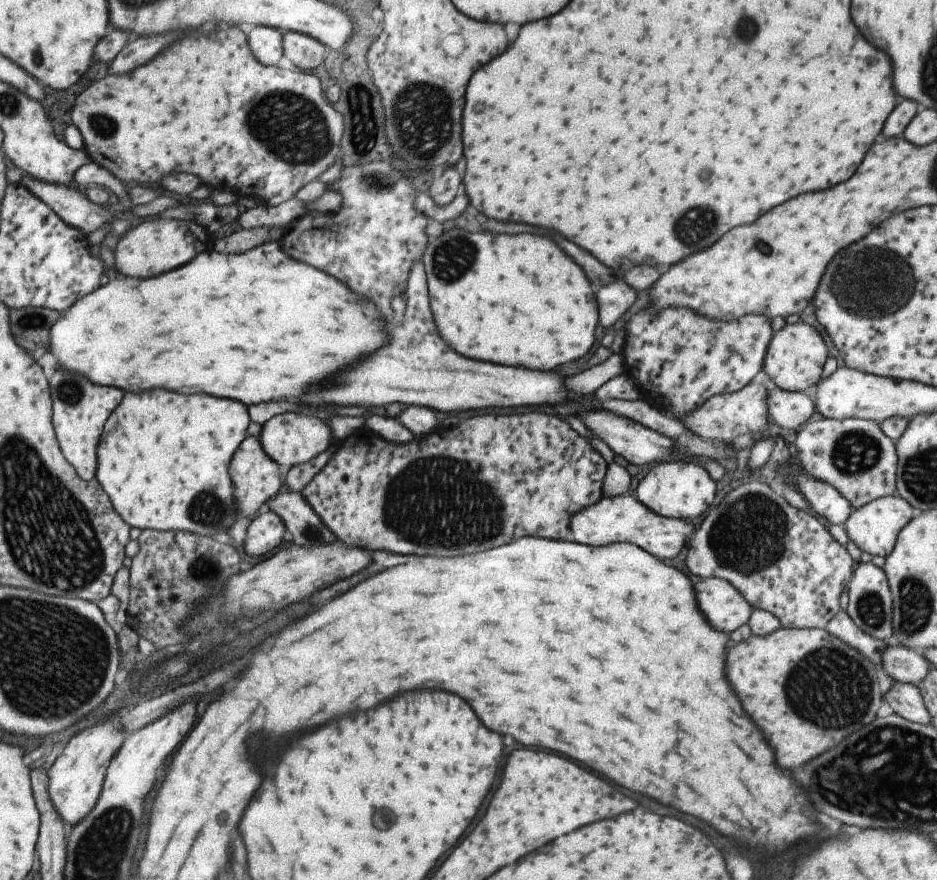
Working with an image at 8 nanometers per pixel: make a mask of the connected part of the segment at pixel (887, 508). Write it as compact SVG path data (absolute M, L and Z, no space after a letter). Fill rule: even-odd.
M893 494L885 497L879 497L867 502L859 508L851 510L847 520L843 522L844 531L848 539L861 552L867 552L871 556L886 557L893 548L899 530L911 520L916 510L911 508L899 495Z

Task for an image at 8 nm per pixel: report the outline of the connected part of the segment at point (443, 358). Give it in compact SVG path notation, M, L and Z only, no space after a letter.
M421 258L413 262L407 280L405 282L406 300L403 320L399 326L389 328L387 344L381 350L375 350L369 354L369 358L361 358L361 362L355 362L353 366L347 366L337 374L337 382L329 382L329 386L321 386L317 390L311 390L309 394L301 394L299 402L309 408L343 408L343 406L355 406L355 408L375 408L385 404L415 404L423 408L431 408L437 412L467 412L467 410L483 410L483 408L525 408L525 406L559 406L567 400L567 386L565 376L557 372L535 372L525 368L507 368L497 366L491 362L479 362L465 356L455 354L451 348L447 348L441 338L437 338L433 318L428 302L425 271Z

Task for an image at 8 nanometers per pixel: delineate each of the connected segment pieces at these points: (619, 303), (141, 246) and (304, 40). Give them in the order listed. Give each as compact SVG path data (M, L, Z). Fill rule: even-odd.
M619 278L611 284L597 290L595 302L597 304L598 324L609 328L621 317L621 314L635 302L636 291L623 284Z
M156 218L153 221L141 222L136 227L130 227L121 238L119 238L112 258L114 258L115 270L119 270L125 276L133 278L151 278L157 274L163 274L165 270L173 270L177 266L183 266L193 256L205 250L205 240L209 237L201 232L201 227L188 226L195 222L183 222L179 219Z
M298 32L282 35L282 55L299 70L313 70L321 64L324 46L313 37Z

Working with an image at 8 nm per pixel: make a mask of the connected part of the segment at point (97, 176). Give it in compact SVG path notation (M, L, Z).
M83 164L83 166L77 168L73 172L72 182L78 187L86 187L87 184L99 184L99 186L104 186L105 189L112 189L112 192L123 205L128 209L133 207L129 202L122 183L98 164Z

